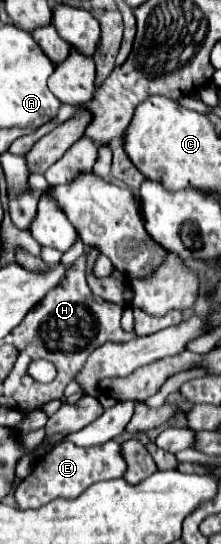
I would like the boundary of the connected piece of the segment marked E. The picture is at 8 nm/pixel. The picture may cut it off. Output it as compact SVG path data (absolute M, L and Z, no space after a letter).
M110 440L100 446L80 448L72 442L62 442L60 446L54 446L50 452L46 452L34 466L28 478L24 478L16 486L16 502L22 510L26 508L40 508L56 498L78 498L90 484L100 480L112 480L120 478L126 472L126 462L120 454L120 444Z

